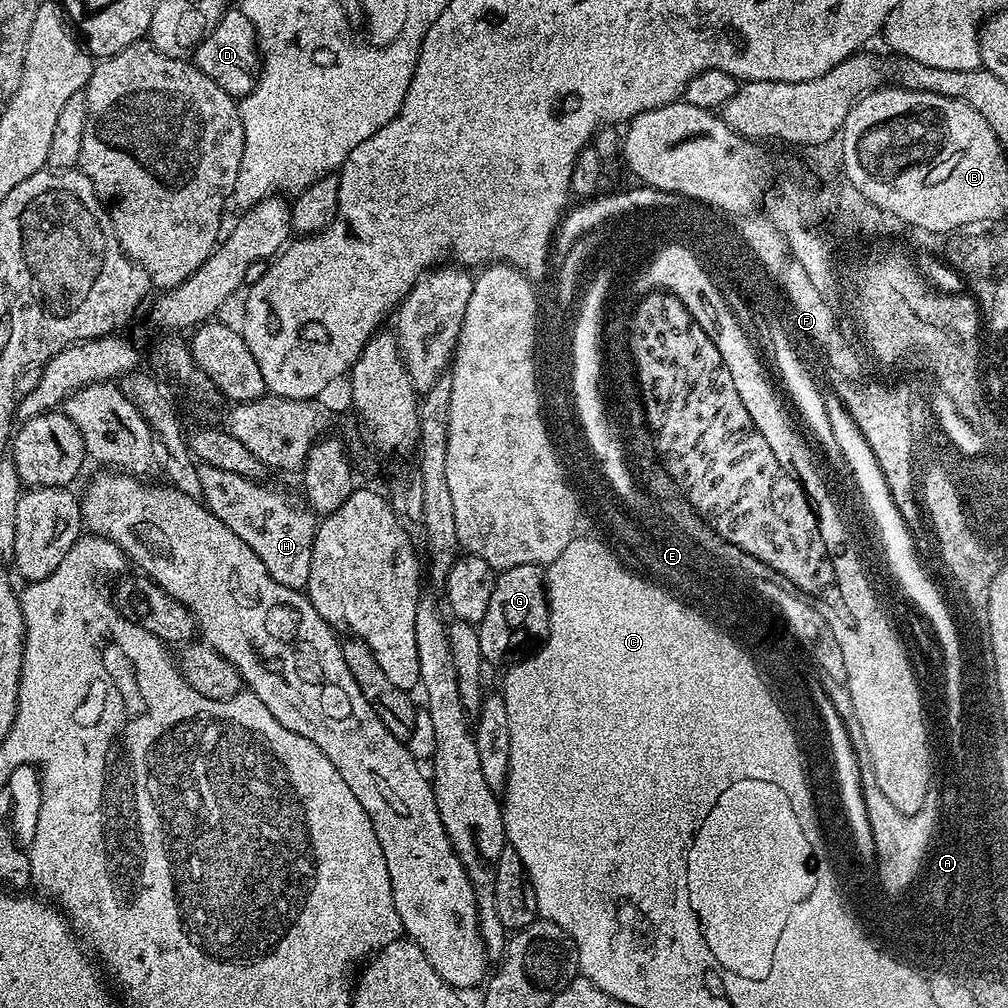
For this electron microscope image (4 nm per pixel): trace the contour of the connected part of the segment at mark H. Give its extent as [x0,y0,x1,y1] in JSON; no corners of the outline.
[199,466,317,589]

